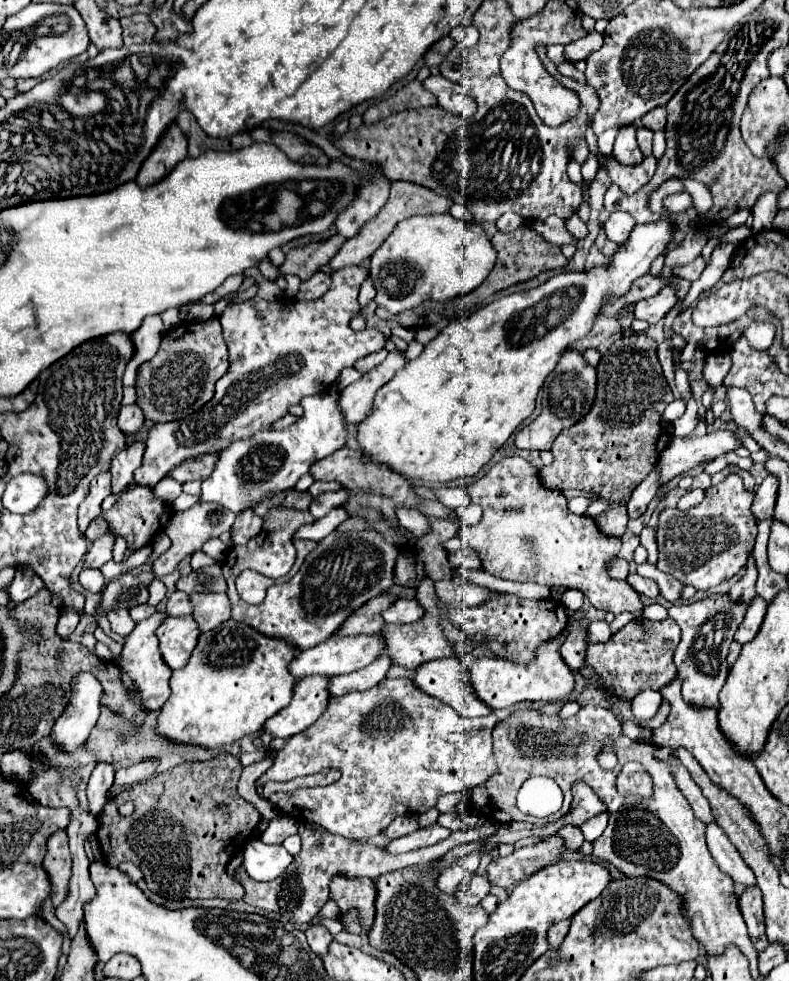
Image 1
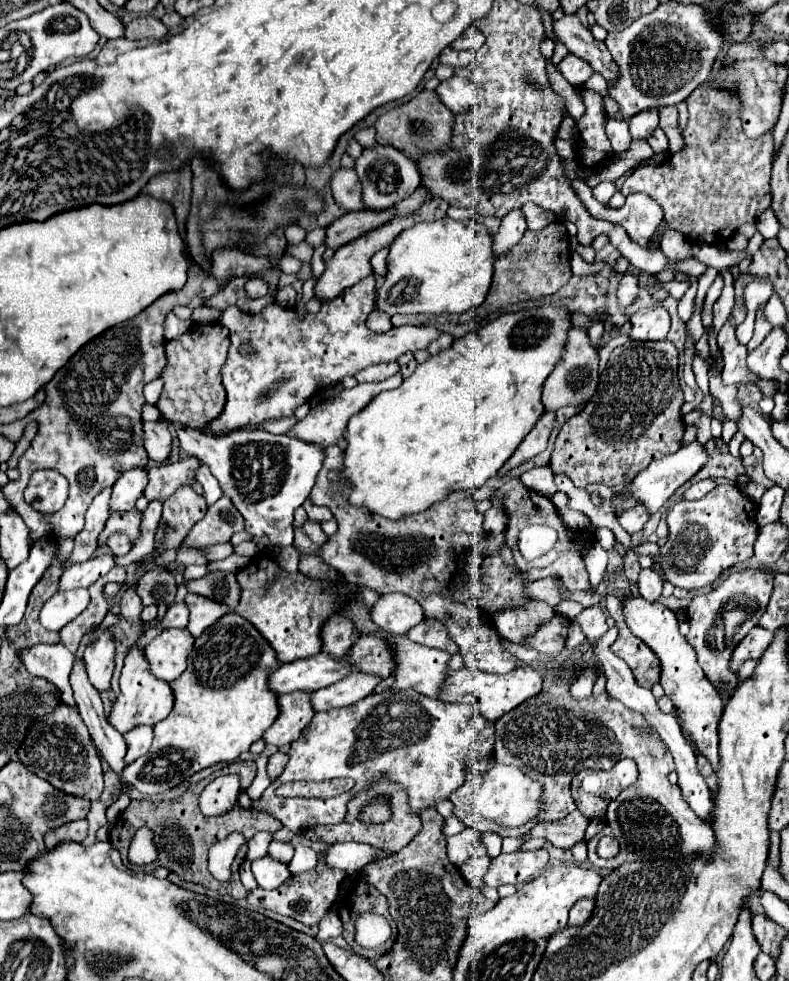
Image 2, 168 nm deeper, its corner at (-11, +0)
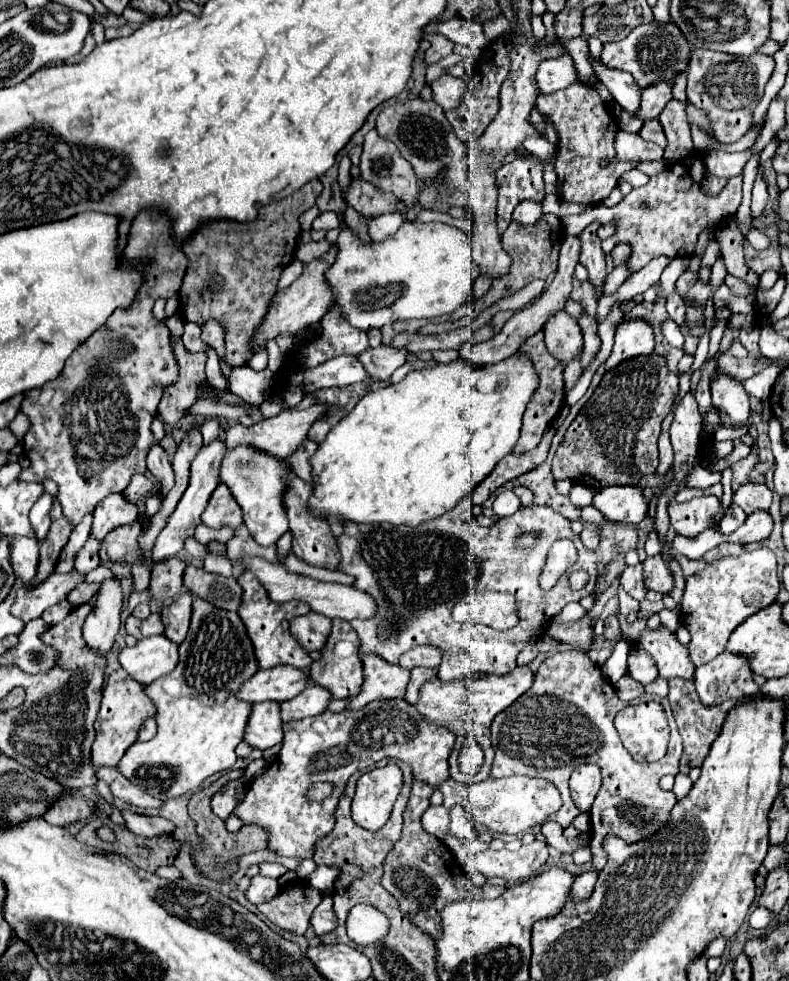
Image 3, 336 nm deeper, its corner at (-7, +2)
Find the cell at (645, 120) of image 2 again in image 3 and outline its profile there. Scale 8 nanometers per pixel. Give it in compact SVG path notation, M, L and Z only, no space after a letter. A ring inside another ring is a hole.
M652 85L644 89L640 109L634 115L642 121L658 119L658 115L662 113L662 109L670 99L672 99L672 85Z

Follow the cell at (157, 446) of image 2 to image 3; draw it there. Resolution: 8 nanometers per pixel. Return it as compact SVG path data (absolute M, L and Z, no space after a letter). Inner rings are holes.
M152 445L152 449L148 451L146 463L148 463L148 469L152 471L152 475L158 479L160 493L166 495L168 489L172 489L172 485L174 485L174 473L172 473L172 467L170 467L170 461L168 461L164 447Z

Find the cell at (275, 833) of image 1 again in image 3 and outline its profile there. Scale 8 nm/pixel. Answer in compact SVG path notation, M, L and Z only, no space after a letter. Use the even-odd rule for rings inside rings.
M270 861L260 863L260 873L266 875L266 877L282 877L286 871L288 869L284 865L280 865L280 863L270 863Z

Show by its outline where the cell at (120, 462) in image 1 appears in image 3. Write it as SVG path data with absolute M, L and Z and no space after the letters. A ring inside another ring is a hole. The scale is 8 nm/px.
M112 493L104 497L96 509L94 509L94 523L92 523L92 535L98 539L104 539L112 529L132 523L138 517L136 503L128 501L124 493Z

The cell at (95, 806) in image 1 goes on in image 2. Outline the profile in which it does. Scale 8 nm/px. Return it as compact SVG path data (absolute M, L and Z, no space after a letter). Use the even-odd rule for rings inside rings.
M136 727L136 731L132 733L126 733L124 735L126 743L128 743L128 753L126 753L126 761L132 763L132 759L138 759L142 757L150 745L152 745L152 739L154 739L154 731L150 727Z

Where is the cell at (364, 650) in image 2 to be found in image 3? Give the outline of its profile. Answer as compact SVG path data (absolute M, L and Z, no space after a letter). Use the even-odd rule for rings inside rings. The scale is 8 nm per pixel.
M334 619L332 623L334 627L332 627L326 647L322 649L324 651L322 657L310 665L310 677L312 677L312 683L328 687L332 697L354 697L360 693L360 687L364 683L364 669L358 657L360 641L354 639L356 631L350 629L350 625L344 619Z

